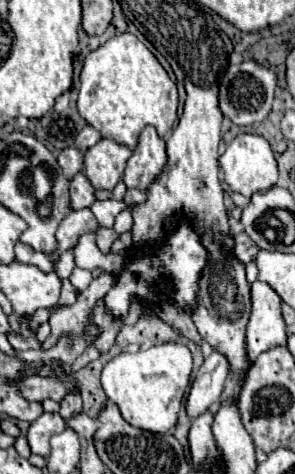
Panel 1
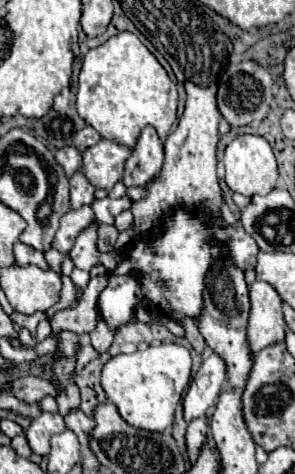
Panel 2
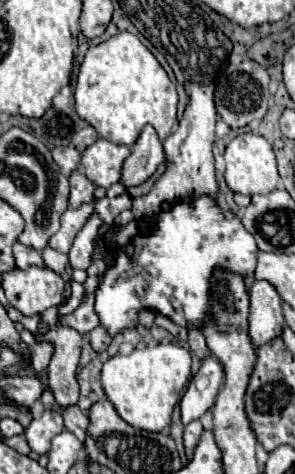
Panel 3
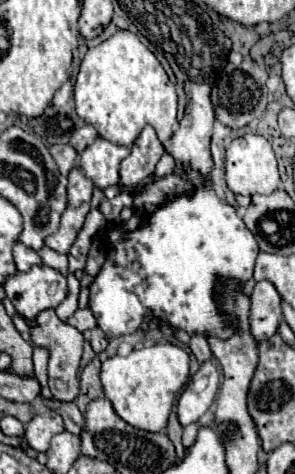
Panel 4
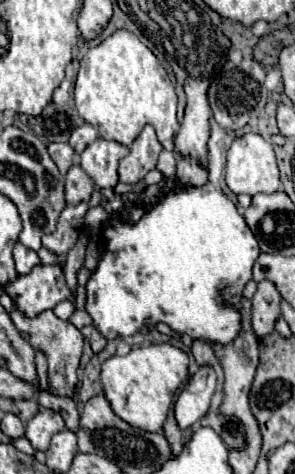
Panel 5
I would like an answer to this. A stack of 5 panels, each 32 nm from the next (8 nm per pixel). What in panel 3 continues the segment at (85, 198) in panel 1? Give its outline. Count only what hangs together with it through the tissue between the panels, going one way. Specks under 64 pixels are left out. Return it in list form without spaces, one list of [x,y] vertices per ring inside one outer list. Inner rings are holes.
[[[74,170],[70,174],[70,208],[78,208],[84,202],[92,202],[94,184],[80,172]]]

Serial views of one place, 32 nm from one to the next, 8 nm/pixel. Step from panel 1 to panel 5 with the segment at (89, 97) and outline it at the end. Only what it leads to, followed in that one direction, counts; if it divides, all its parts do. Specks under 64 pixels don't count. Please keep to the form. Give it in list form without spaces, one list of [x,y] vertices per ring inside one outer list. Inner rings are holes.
[[[116,30],[104,42],[88,50],[80,62],[74,96],[80,118],[92,124],[102,138],[130,146],[144,124],[150,124],[156,130],[158,142],[164,148],[174,148],[178,132],[174,84],[162,62],[132,32]]]

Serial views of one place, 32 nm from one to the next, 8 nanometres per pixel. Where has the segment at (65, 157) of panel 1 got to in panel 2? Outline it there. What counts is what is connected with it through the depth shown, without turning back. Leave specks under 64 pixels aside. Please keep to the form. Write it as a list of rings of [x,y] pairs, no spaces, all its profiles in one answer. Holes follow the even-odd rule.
[[[64,146],[64,148],[58,148],[54,152],[54,158],[56,162],[62,166],[64,174],[70,178],[76,170],[80,170],[82,166],[82,154],[74,148],[74,146]]]

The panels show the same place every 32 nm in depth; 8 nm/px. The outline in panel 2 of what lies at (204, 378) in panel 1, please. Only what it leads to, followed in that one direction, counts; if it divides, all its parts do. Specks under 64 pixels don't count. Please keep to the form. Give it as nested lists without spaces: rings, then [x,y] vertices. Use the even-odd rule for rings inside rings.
[[[216,354],[208,356],[202,362],[196,376],[192,378],[190,388],[182,400],[186,422],[192,422],[194,418],[202,418],[206,410],[216,404],[216,396],[220,394],[224,380],[226,380],[224,360],[220,360],[220,356]]]

